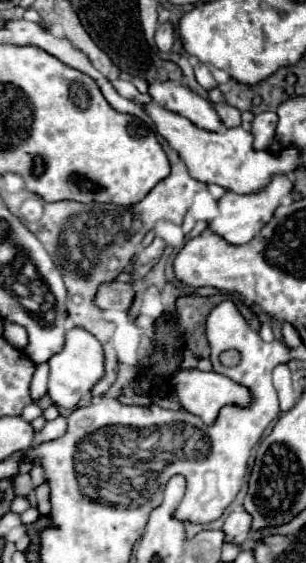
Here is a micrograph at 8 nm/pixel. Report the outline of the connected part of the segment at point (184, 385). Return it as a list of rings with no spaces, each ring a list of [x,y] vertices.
[[[199,368],[177,370],[171,376],[171,390],[173,390],[173,396],[179,400],[181,408],[189,414],[199,416],[205,424],[209,424],[209,422],[213,422],[213,418],[217,418],[221,406],[225,406],[229,402],[237,402],[239,406],[245,406],[245,402],[249,402],[249,390],[245,390],[245,386],[237,386],[237,382],[225,378],[223,374],[203,372]]]

